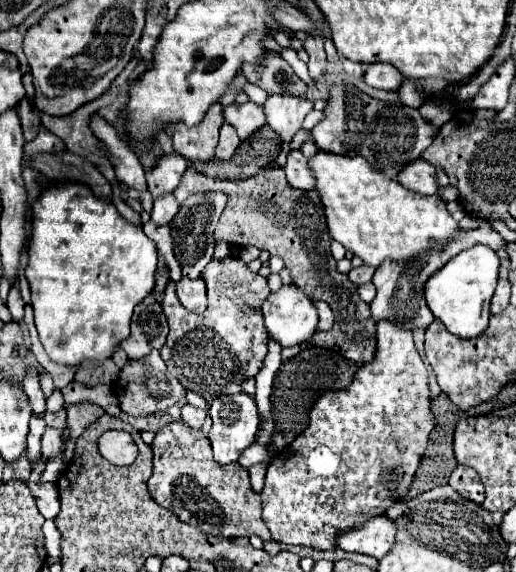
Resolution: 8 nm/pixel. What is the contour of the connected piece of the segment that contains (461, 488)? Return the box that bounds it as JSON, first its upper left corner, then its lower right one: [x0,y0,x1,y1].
[449,465,485,503]

